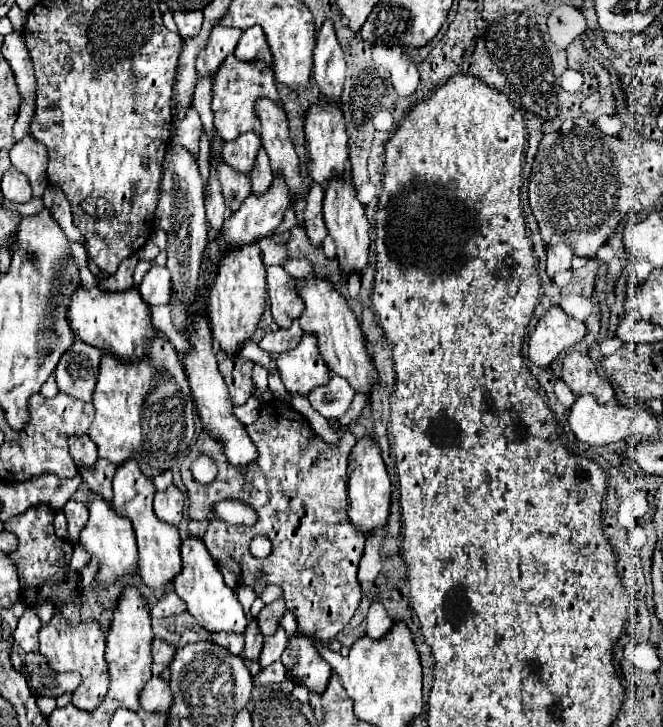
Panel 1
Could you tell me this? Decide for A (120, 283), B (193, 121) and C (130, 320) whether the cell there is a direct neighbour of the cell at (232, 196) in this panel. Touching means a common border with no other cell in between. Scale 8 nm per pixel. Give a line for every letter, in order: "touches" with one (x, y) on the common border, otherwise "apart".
A: apart
B: apart
C: apart

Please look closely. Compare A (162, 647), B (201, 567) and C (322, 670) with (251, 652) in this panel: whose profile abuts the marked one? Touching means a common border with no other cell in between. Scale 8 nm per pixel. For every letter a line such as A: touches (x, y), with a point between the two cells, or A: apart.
A: apart
B: touches (246, 625)
C: apart

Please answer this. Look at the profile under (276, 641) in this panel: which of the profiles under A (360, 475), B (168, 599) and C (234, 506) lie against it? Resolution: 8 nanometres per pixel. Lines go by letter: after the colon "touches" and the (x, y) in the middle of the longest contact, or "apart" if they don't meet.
A: apart
B: apart
C: apart

